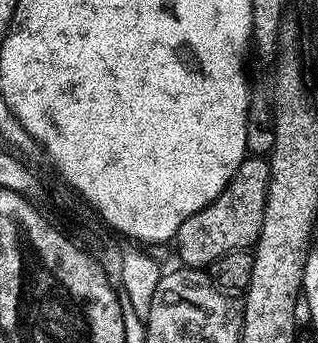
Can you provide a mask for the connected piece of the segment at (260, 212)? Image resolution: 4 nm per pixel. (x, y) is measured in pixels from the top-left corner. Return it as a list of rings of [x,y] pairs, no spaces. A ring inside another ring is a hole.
[[[248,157],[240,164],[234,177],[224,186],[222,193],[198,213],[186,217],[174,240],[176,251],[185,268],[207,268],[222,253],[251,248],[260,235],[264,216],[264,189],[268,183],[268,165],[263,158]]]

